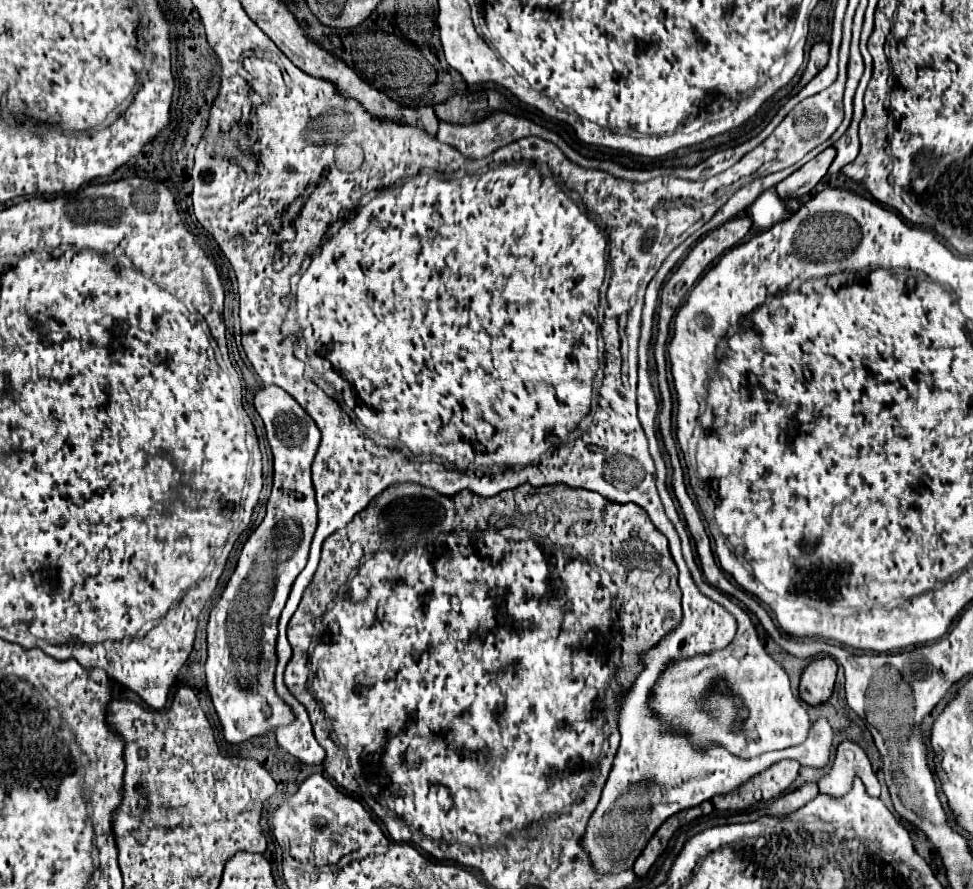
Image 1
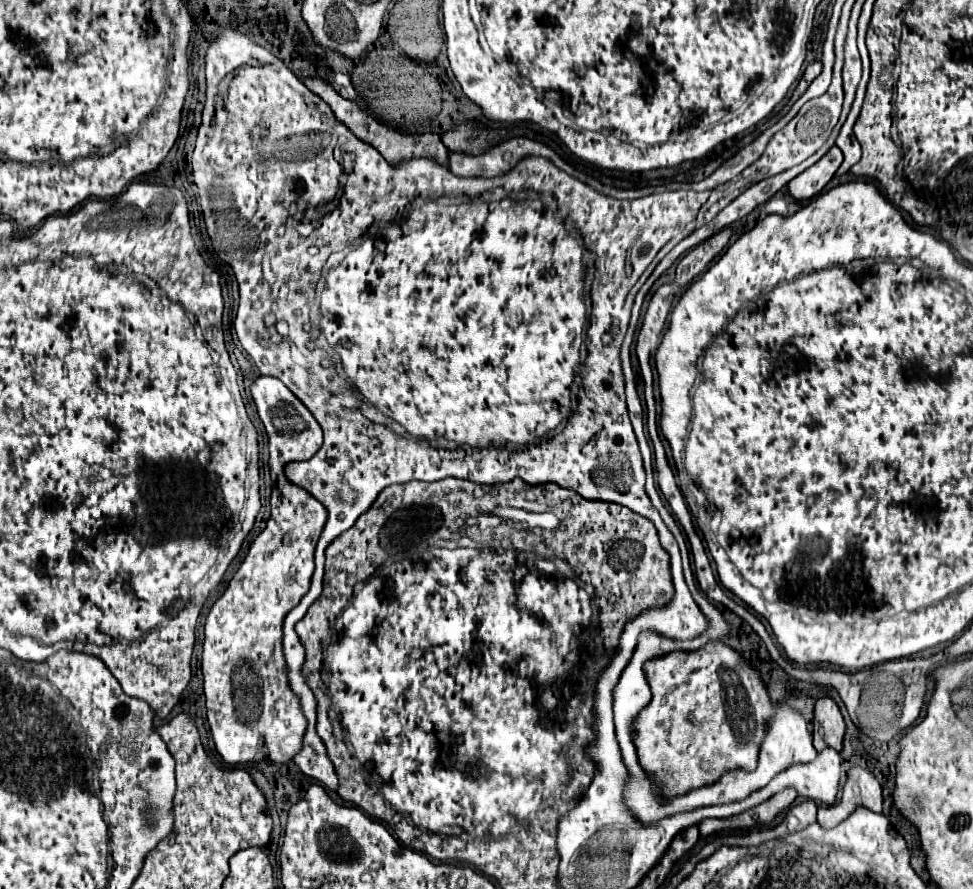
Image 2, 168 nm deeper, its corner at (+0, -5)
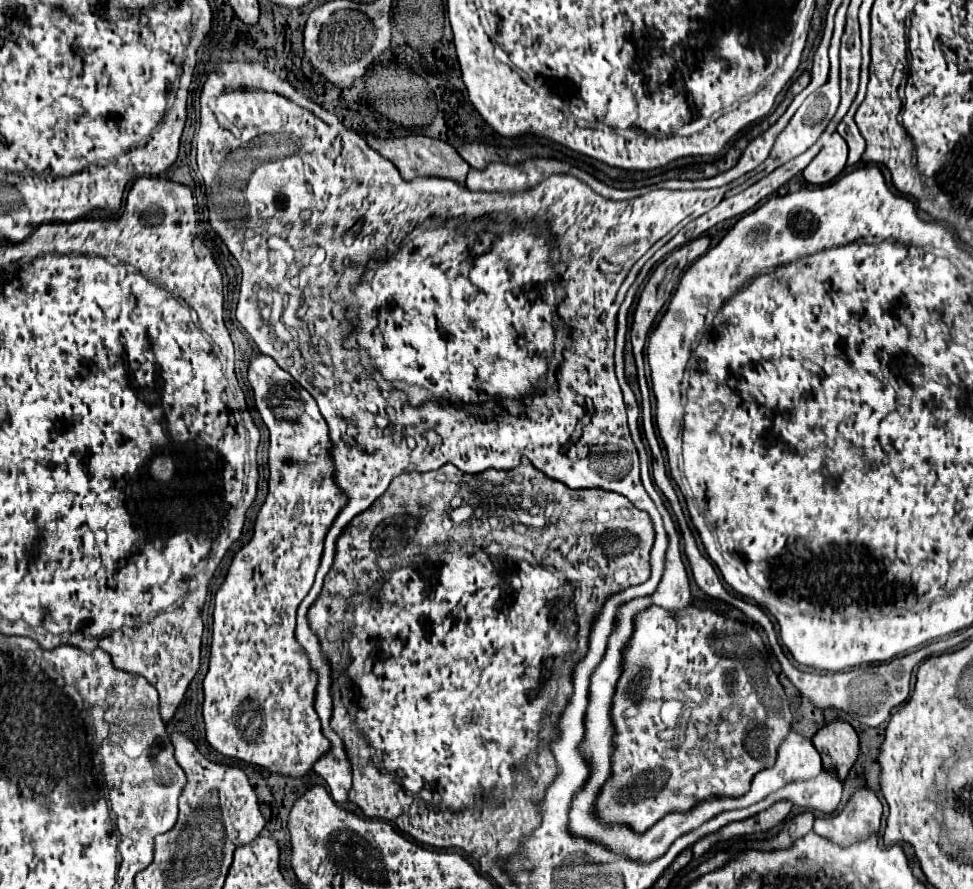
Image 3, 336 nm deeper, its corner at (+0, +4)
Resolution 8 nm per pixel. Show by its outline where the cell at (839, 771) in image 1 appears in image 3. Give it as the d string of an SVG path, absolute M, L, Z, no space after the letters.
M861 787L851 795L841 813L833 813L831 817L817 817L813 831L841 845L849 845L879 831L881 813L883 805L877 793L869 787Z

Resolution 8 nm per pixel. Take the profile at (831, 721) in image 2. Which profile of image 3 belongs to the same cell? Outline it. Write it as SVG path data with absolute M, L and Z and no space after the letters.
M835 719L813 735L813 745L819 751L823 765L827 769L837 769L837 775L845 779L859 753L859 739L855 729L847 721Z

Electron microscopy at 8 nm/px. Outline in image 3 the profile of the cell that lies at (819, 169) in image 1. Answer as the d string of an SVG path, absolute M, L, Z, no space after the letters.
M833 133L829 143L821 149L821 153L803 169L803 177L811 185L827 185L833 181L847 161L847 143L839 133Z

